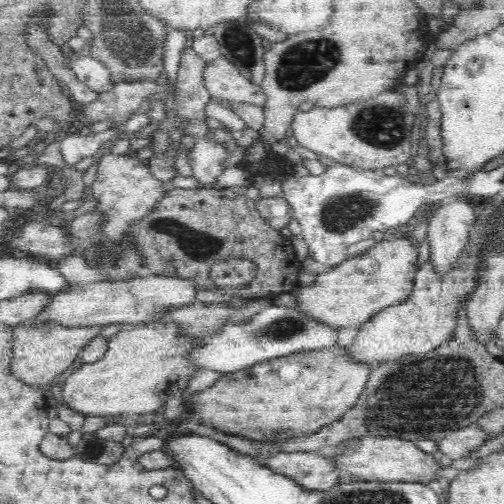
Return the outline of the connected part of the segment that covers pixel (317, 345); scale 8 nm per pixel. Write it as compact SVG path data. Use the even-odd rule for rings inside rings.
M292 301L285 306L270 305L262 310L262 314L250 324L241 327L228 327L224 332L212 338L205 338L206 348L198 351L195 360L202 369L230 373L248 365L257 364L268 358L278 358L299 352L322 351L326 348L338 346L342 326L326 324L318 318L304 313Z

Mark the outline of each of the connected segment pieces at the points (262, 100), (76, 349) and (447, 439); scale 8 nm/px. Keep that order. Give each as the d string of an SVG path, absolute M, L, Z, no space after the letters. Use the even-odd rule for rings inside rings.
M218 55L210 60L205 68L205 83L212 100L225 108L222 101L244 101L262 108L267 102L260 83L246 77L226 56Z
M31 320L30 322L14 327L12 370L14 375L32 385L51 384L52 380L70 368L76 358L94 342L106 325L62 325L62 322L50 320Z
M478 421L472 422L468 426L459 427L454 432L443 435L439 441L439 449L446 460L464 458L486 444L492 438L491 433L484 430Z

